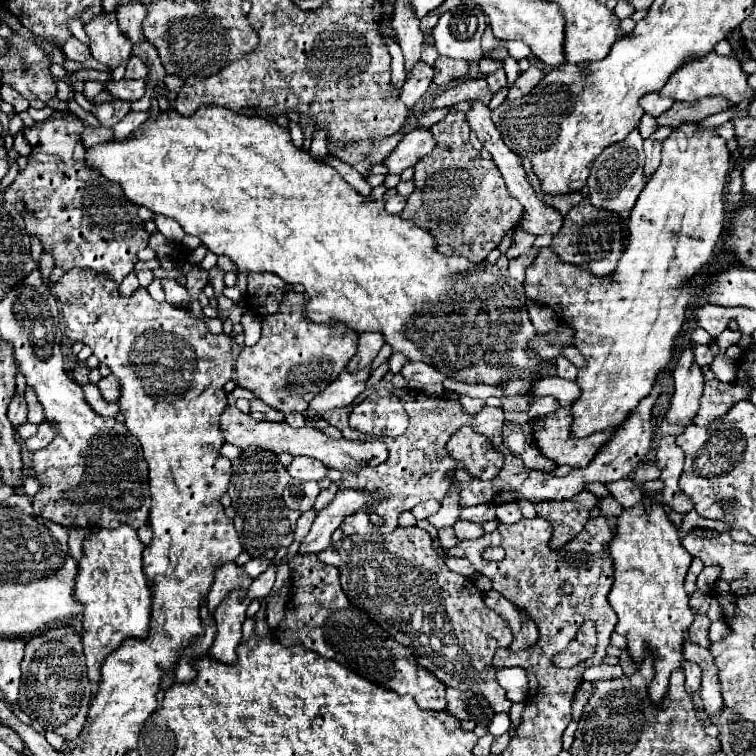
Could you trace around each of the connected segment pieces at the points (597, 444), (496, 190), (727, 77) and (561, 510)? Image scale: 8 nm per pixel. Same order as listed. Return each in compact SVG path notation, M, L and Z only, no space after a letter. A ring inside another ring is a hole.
M559 408L551 416L547 416L547 422L535 426L535 440L539 450L547 454L547 458L555 460L555 464L583 468L595 458L601 446L609 442L613 432L607 430L595 432L593 436L587 438L573 438L571 424L573 424L571 408Z
M463 112L447 114L441 122L433 124L431 134L437 146L431 154L415 164L415 192L407 198L401 212L403 220L427 230L445 256L465 256L479 264L487 254L499 246L501 238L519 224L523 206L515 200L495 166L493 160L481 160L479 152L469 142L471 128Z
M709 52L703 58L689 58L683 68L671 74L667 84L661 88L663 96L671 96L673 100L681 102L695 102L703 96L725 96L727 100L739 104L743 100L749 100L753 96L753 90L747 84L747 74L741 70L741 64L733 56L717 56L715 52Z
M587 490L575 494L571 500L563 500L563 502L557 502L557 500L537 502L535 504L537 514L543 516L545 520L549 520L553 526L553 536L549 540L551 548L563 550L565 544L569 540L573 540L579 530L583 530L583 526L589 520L589 512L595 504L597 504L597 498Z

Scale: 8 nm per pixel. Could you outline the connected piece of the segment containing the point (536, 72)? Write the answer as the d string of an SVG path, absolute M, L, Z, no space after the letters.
M529 66L529 70L523 72L523 74L515 80L515 84L509 88L507 98L509 98L509 100L517 100L517 98L527 96L527 94L541 82L541 78L543 78L543 72L541 72L537 66Z

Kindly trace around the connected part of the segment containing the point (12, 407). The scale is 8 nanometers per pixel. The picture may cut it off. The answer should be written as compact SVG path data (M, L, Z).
M15 394L13 398L15 398L15 400L11 400L11 404L9 404L9 420L11 420L11 424L17 428L19 424L27 422L27 402L25 402L25 398L19 396L19 394Z

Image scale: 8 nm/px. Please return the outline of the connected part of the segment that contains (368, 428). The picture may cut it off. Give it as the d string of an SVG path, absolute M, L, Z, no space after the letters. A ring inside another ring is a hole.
M377 389L357 404L349 414L349 426L377 438L401 436L409 426L409 416L397 396L389 390Z

